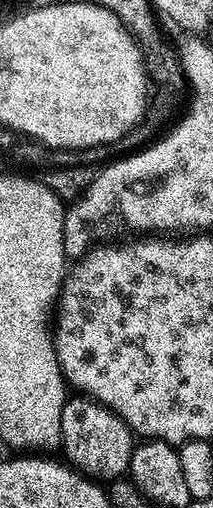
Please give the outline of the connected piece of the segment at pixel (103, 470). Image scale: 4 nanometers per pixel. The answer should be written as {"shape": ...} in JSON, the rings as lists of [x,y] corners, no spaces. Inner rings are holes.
{"shape":[[[86,397],[68,398],[61,409],[61,444],[66,462],[81,475],[106,485],[116,479],[122,479],[130,472],[131,454],[137,446],[136,436],[107,407]]]}

